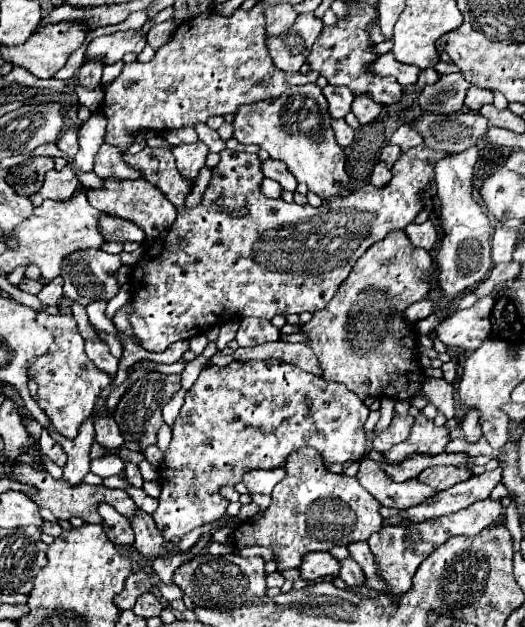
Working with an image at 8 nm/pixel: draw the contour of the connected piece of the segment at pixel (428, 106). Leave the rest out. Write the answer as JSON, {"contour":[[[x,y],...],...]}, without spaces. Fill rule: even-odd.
{"contour":[[[450,73],[440,77],[434,85],[426,85],[418,97],[418,103],[426,113],[450,115],[462,109],[468,89],[470,83],[462,77],[462,73]],[[454,81],[458,81],[458,89],[454,89]]]}

